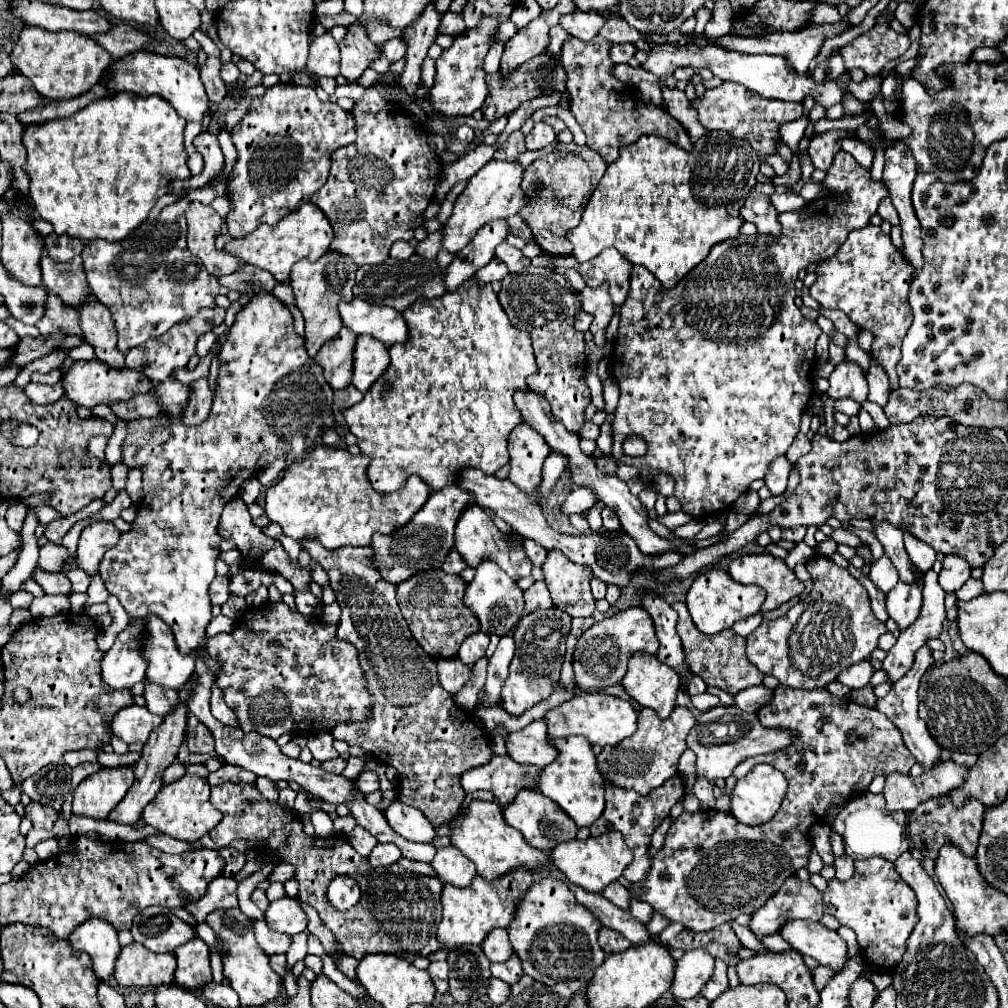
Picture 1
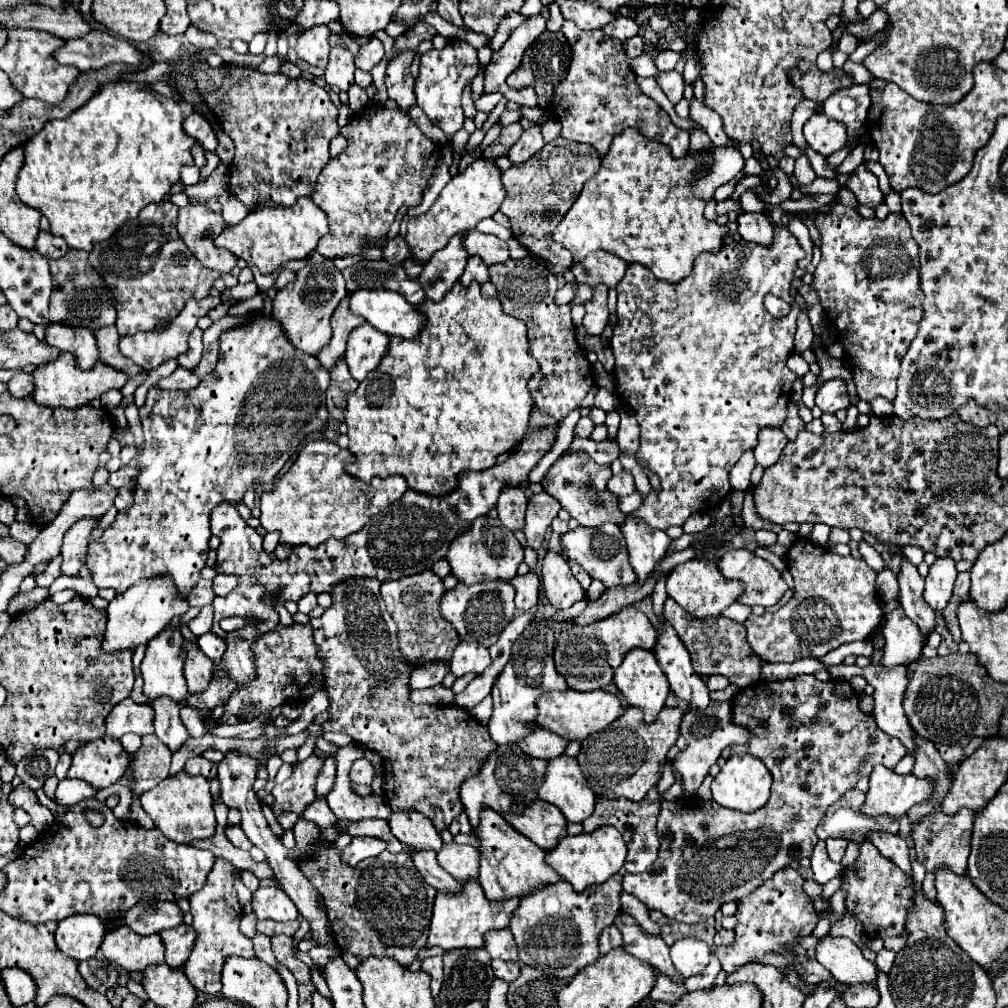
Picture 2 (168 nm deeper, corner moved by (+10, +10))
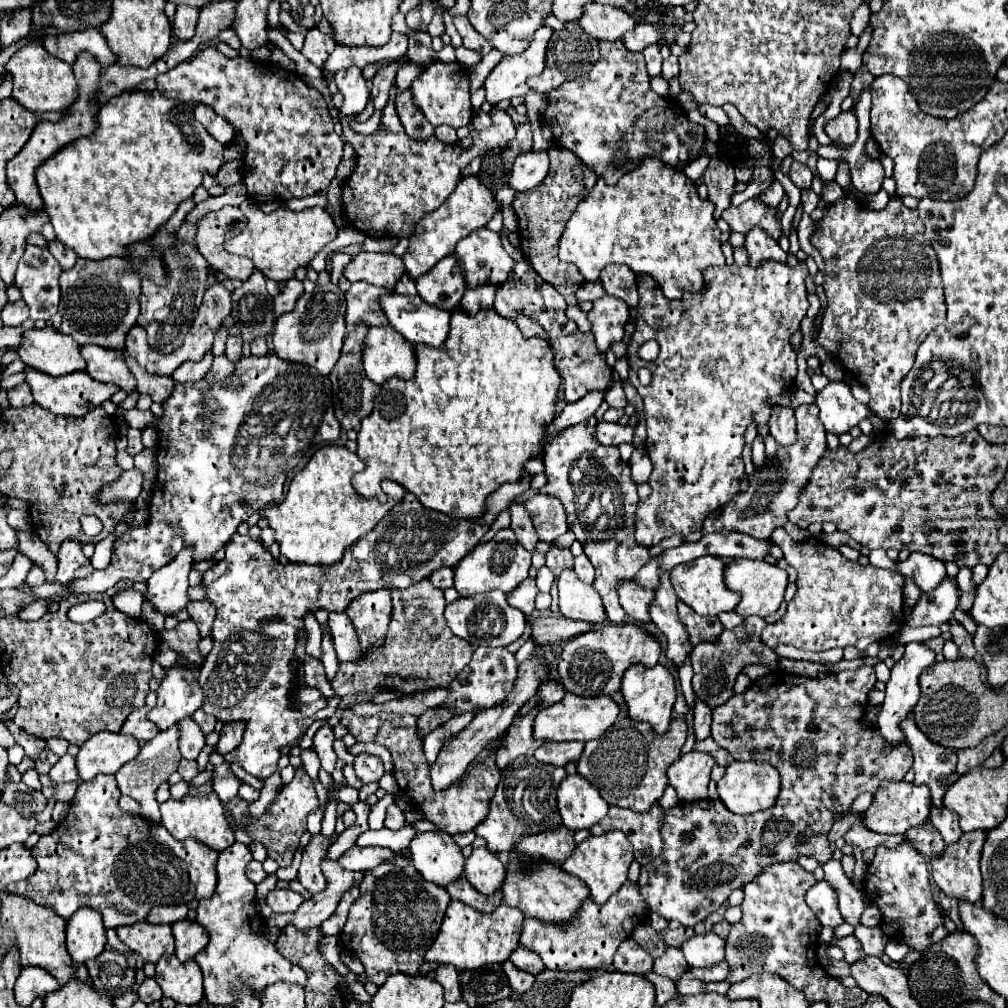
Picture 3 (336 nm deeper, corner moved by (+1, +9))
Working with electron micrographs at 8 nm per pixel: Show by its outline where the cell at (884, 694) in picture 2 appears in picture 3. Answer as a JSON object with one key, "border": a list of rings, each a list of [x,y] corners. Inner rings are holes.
{"border":[[[914,716],[902,724],[902,730],[906,732],[908,746],[914,754],[914,784],[926,784],[932,794],[932,806],[942,808],[942,798],[956,778],[956,752],[940,744],[932,744],[914,724]]]}

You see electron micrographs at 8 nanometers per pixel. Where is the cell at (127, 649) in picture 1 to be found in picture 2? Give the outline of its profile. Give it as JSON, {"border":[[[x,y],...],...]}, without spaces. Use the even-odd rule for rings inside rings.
{"border":[[[145,579],[141,583],[135,583],[129,587],[123,595],[117,595],[109,607],[107,607],[107,625],[101,649],[105,653],[119,653],[119,651],[135,651],[139,645],[149,643],[165,623],[169,623],[173,617],[183,615],[189,609],[185,601],[177,599],[177,591],[173,591],[173,583],[163,579]]]}

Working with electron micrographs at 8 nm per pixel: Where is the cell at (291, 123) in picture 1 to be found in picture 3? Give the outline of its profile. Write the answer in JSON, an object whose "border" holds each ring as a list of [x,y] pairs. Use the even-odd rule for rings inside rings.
{"border":[[[206,46],[194,58],[180,62],[166,74],[160,74],[156,78],[156,88],[166,98],[208,104],[216,108],[216,112],[224,116],[234,128],[238,128],[240,136],[246,142],[244,184],[248,188],[248,198],[254,204],[286,202],[290,198],[306,196],[326,196],[328,186],[336,176],[336,166],[342,160],[344,144],[334,132],[334,122],[328,114],[328,104],[324,96],[304,84],[296,74],[274,74],[268,66],[256,64],[252,58],[228,58],[214,46]]]}

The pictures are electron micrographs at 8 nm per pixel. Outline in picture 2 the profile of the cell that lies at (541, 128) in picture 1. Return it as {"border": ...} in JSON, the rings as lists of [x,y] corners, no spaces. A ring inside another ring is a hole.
{"border":[[[533,125],[533,127],[525,129],[523,135],[519,137],[519,141],[509,149],[509,159],[511,159],[511,163],[525,163],[543,145],[545,145],[545,141],[541,137],[541,129],[539,129],[539,125]]]}

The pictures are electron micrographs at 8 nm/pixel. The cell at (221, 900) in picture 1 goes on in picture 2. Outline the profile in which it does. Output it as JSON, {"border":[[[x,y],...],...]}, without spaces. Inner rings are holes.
{"border":[[[219,857],[207,877],[205,887],[189,897],[193,927],[197,931],[197,941],[195,941],[191,957],[187,959],[183,969],[195,989],[199,989],[207,995],[213,995],[213,997],[217,997],[221,993],[221,967],[223,967],[223,959],[227,955],[255,957],[251,939],[247,939],[245,935],[239,933],[239,919],[241,919],[243,911],[237,901],[237,891],[233,887],[233,869],[235,867],[229,861]]]}

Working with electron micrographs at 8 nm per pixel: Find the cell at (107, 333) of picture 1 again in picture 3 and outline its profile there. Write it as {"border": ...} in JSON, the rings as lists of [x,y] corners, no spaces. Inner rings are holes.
{"border":[[[124,352],[124,362],[128,364],[130,372],[138,380],[140,394],[148,394],[158,404],[162,404],[170,398],[170,394],[174,390],[174,380],[170,376],[150,376],[128,352]]]}

